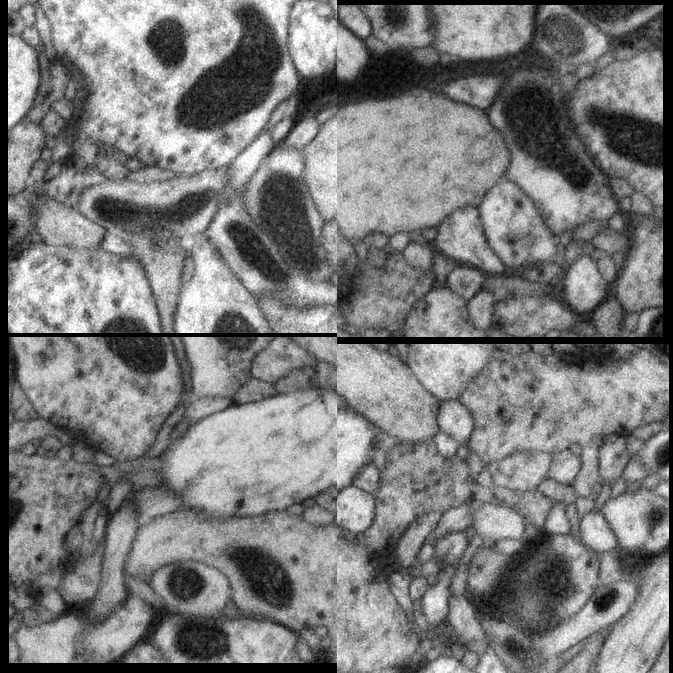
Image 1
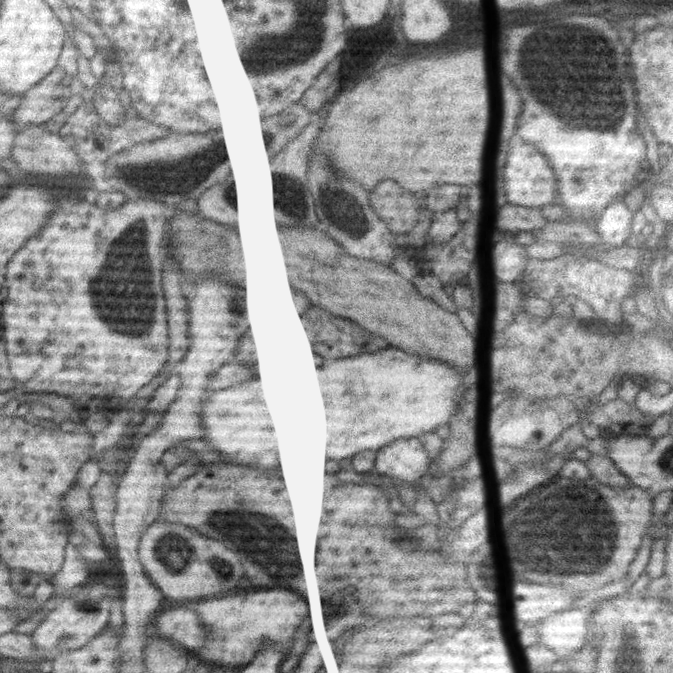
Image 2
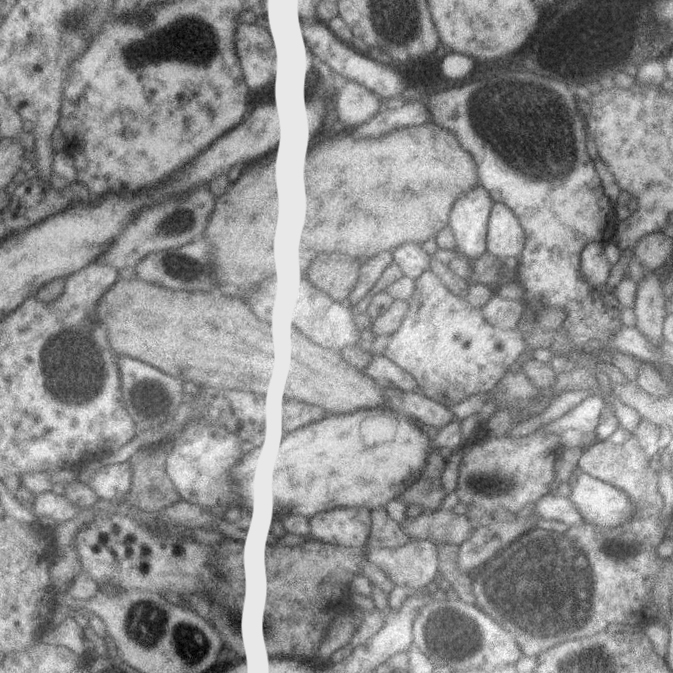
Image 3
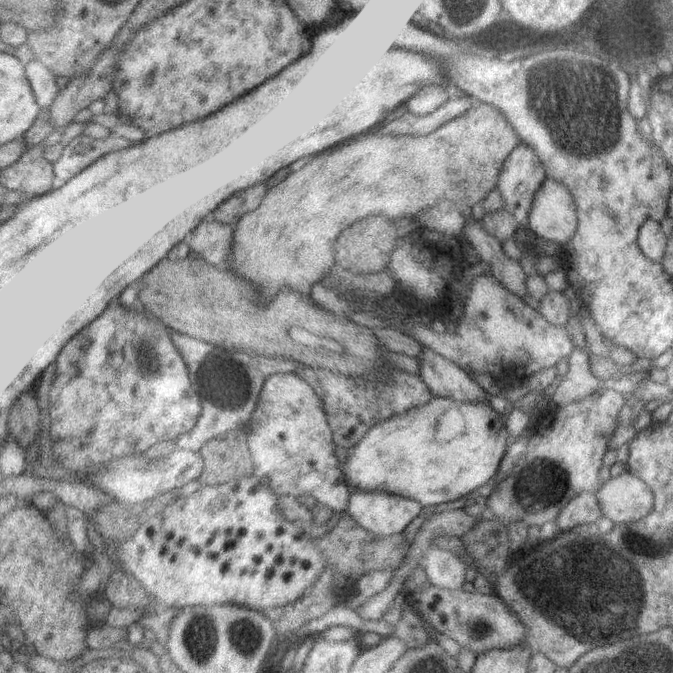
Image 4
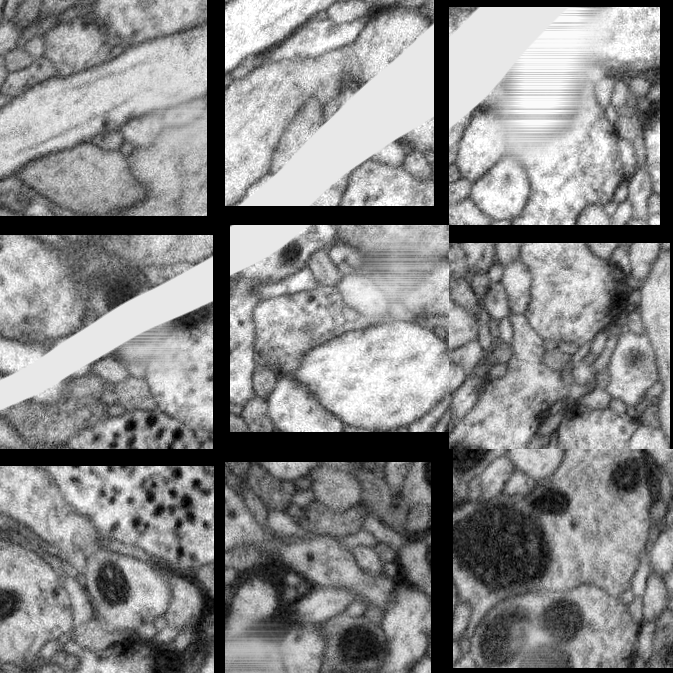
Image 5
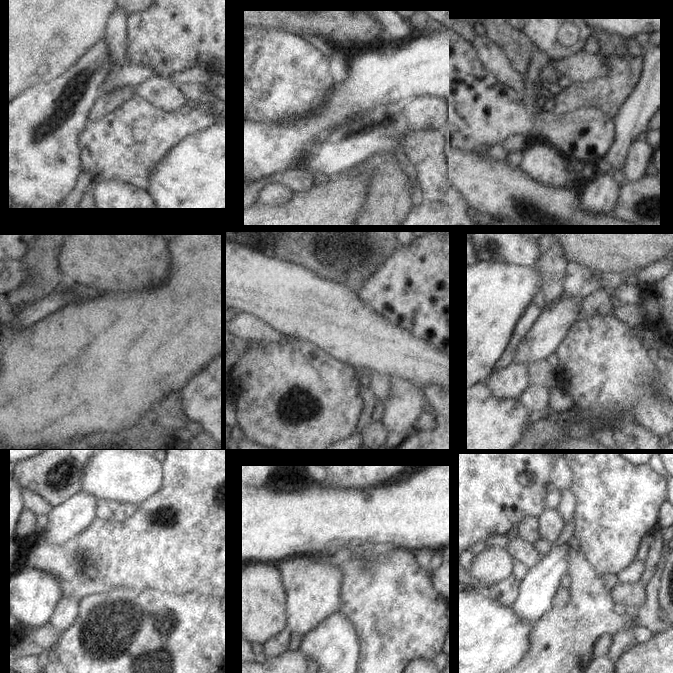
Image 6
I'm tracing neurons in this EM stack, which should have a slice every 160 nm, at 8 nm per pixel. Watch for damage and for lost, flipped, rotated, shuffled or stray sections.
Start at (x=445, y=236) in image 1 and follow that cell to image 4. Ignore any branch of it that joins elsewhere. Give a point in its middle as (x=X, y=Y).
(x=523, y=170)

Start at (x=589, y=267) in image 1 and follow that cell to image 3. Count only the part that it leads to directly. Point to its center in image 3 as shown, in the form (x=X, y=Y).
(x=594, y=267)

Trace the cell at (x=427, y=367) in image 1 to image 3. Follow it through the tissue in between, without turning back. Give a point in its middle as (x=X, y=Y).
(x=453, y=356)

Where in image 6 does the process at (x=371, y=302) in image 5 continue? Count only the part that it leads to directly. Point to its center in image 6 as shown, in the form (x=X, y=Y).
(x=164, y=94)

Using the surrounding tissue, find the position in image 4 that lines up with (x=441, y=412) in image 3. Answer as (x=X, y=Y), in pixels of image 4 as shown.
(x=500, y=409)

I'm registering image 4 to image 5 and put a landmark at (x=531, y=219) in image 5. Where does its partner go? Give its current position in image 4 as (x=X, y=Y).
(x=596, y=231)

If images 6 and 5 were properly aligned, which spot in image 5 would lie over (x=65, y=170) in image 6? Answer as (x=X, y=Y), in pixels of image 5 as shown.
(x=244, y=351)

